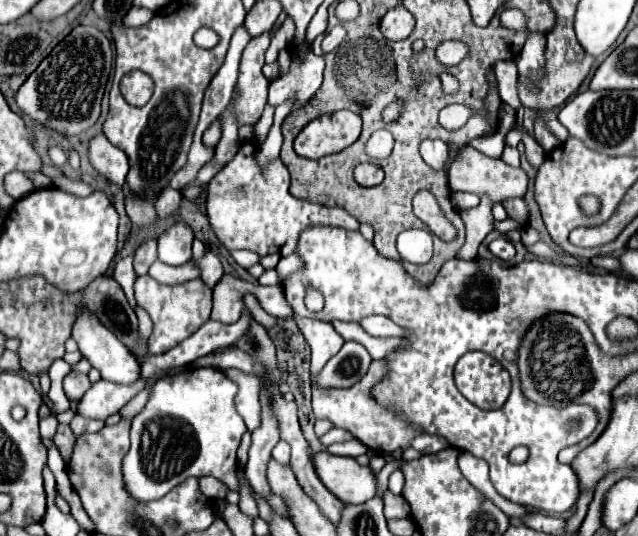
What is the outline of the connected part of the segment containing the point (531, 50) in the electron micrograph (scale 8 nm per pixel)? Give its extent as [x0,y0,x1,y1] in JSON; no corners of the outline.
[516,33,546,77]

